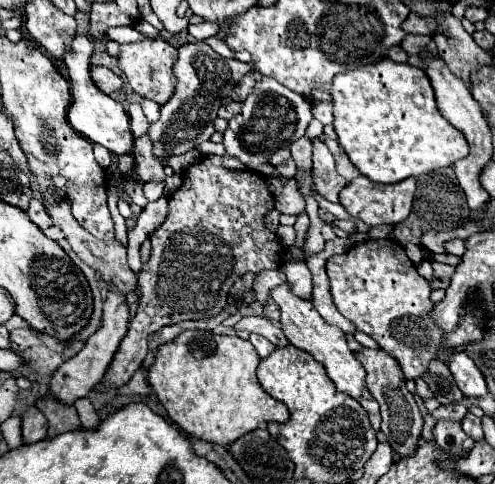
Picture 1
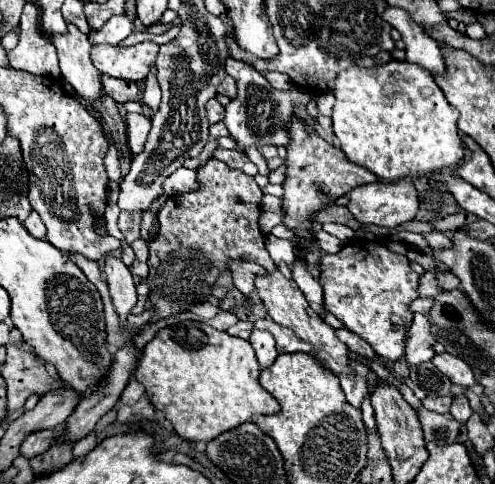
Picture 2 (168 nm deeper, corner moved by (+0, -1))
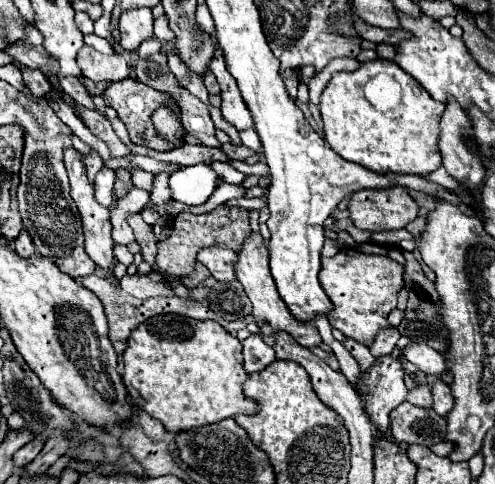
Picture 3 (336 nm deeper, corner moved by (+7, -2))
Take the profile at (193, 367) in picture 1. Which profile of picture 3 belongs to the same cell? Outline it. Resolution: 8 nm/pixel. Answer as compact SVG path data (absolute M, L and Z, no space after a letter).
M180 314L154 316L140 324L128 338L128 348L124 352L122 380L134 402L146 410L152 418L160 420L164 428L172 434L180 434L206 424L216 424L224 418L234 418L236 414L256 414L258 402L244 396L242 384L248 378L242 360L242 342L228 334L214 320L192 320Z

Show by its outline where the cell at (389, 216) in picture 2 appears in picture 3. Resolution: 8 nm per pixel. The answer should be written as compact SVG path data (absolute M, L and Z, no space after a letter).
M402 186L382 190L358 190L348 202L356 228L382 232L404 228L418 216L418 204Z

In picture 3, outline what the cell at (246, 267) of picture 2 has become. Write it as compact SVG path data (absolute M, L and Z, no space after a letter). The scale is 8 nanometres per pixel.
M224 246L204 248L204 250L198 254L198 260L210 270L210 274L212 274L218 282L232 282L232 280L236 280L234 262L238 260L238 254L232 252L230 248L224 248Z

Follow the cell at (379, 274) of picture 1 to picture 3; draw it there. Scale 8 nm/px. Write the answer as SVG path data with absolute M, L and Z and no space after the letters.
M342 248L332 258L322 258L320 284L332 302L328 320L346 338L364 346L372 346L380 330L390 328L388 312L398 302L398 292L404 288L404 268L388 256L364 254L356 248Z

